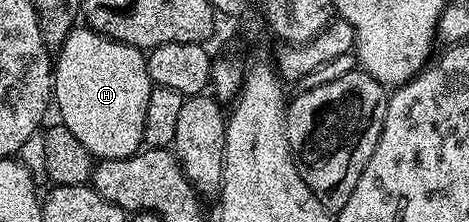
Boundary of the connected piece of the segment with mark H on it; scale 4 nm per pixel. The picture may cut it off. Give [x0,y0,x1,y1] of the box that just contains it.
[54,25,153,159]

